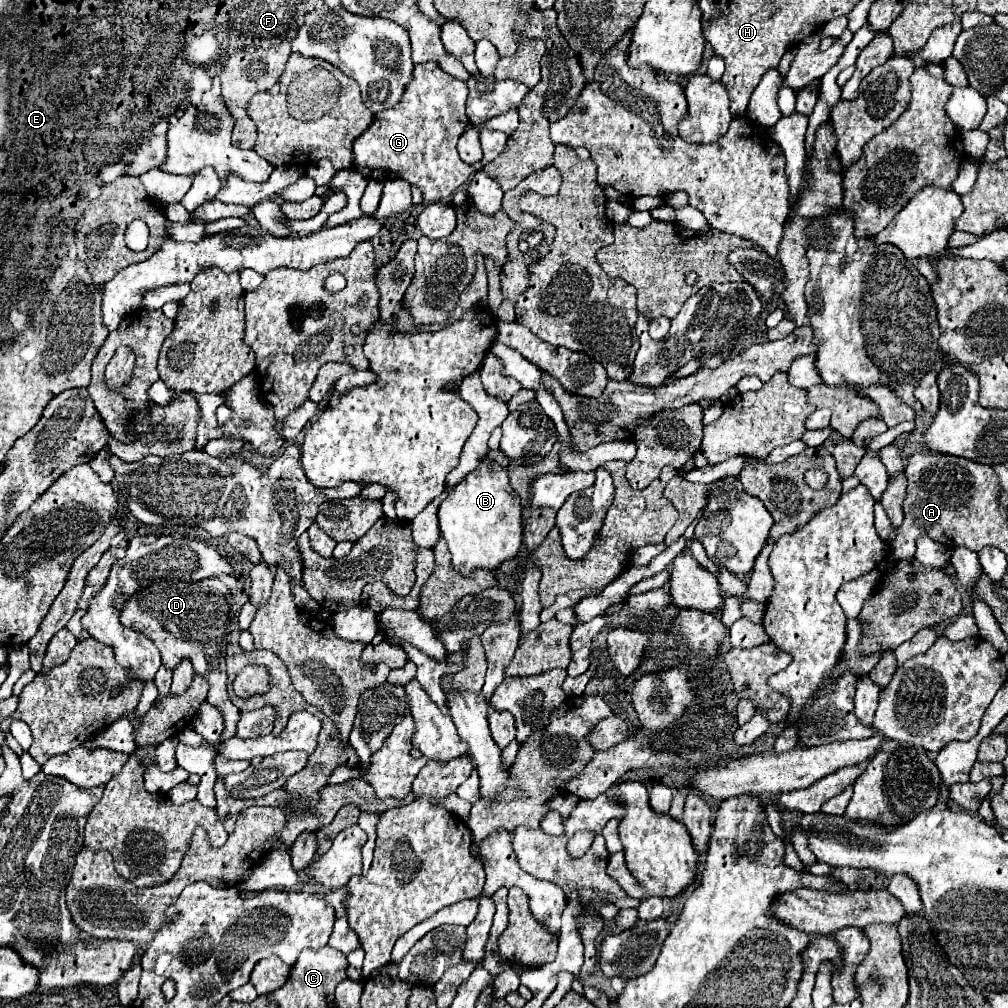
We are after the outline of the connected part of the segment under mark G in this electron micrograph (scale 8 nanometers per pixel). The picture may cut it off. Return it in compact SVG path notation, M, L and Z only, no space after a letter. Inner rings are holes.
M436 62L416 64L414 82L406 88L404 100L400 100L398 106L376 114L374 122L356 138L356 144L353 145L353 169L368 180L406 180L422 190L424 204L450 198L474 172L498 158L504 152L504 144L508 140L504 132L484 130L480 138L484 150L482 162L466 164L456 150L460 134L470 126L464 112L466 98L466 82L452 78Z

